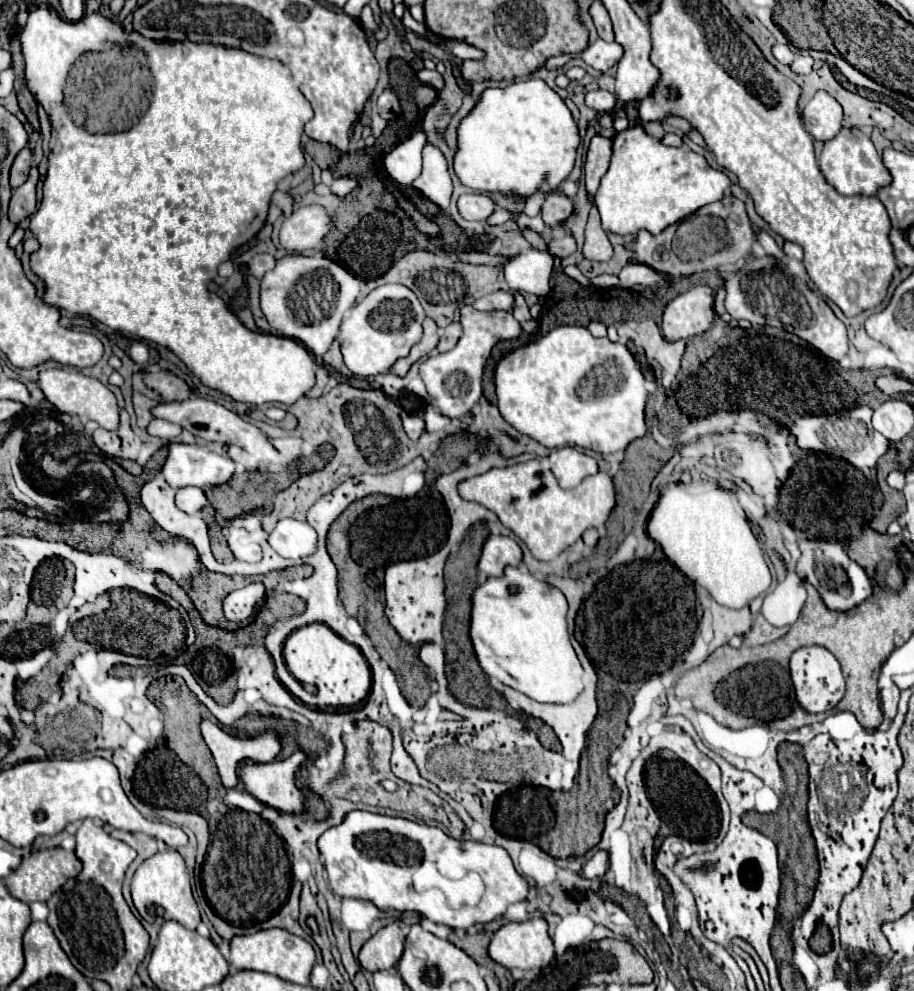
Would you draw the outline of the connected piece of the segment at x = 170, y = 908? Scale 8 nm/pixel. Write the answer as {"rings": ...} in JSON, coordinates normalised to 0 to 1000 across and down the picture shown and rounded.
{"rings":[[[189,856],[167,862],[150,876],[146,890],[143,890],[143,904],[146,904],[146,912],[152,920],[152,924],[165,932],[178,932],[183,928],[191,928],[191,930],[200,932],[202,936],[213,938],[216,932],[220,930],[218,916],[216,916],[211,900],[209,900],[209,888],[205,882],[202,868]]]}

